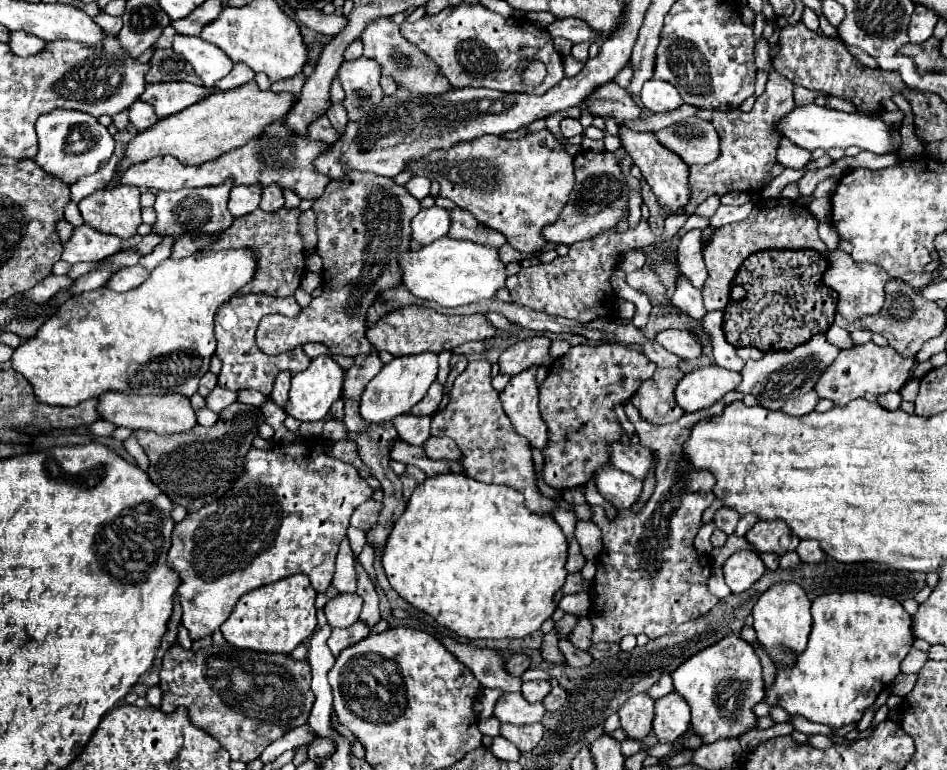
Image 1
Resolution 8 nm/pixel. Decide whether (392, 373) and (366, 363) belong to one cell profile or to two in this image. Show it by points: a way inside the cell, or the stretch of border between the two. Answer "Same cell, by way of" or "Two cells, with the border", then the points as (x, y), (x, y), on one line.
Two cells, with the border (359, 403), (367, 384), (375, 378), (384, 365)

